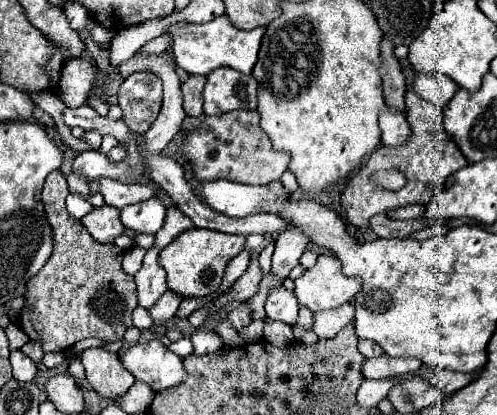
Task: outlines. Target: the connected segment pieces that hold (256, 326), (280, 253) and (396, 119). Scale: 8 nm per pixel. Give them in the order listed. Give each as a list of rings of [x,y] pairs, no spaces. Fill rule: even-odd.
[[[252,321],[250,325],[244,327],[244,339],[248,339],[248,341],[260,341],[262,339],[262,327],[264,327],[262,321]]]
[[[290,227],[278,233],[276,249],[272,255],[272,273],[276,273],[280,279],[288,277],[288,273],[298,265],[302,253],[312,245],[312,239],[300,227]]]
[[[386,105],[386,109],[380,111],[380,129],[382,129],[382,145],[398,147],[406,143],[406,139],[410,137],[410,125],[406,121],[406,115],[390,105]]]

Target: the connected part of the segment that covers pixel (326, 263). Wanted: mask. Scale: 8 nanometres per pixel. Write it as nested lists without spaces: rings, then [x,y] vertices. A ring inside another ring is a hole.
[[[320,255],[316,265],[296,279],[294,293],[302,307],[316,313],[352,301],[360,287],[360,279],[342,273],[342,263],[336,255]]]

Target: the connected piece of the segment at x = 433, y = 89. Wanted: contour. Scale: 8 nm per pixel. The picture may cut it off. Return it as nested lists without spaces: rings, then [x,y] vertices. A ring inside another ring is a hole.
[[[418,73],[412,83],[412,91],[422,99],[434,103],[436,107],[446,107],[452,95],[458,91],[456,83],[448,79],[448,75],[440,73]]]

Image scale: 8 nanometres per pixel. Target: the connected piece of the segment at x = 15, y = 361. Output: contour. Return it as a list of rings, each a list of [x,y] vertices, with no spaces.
[[[12,351],[10,363],[14,369],[14,379],[18,381],[32,381],[38,373],[38,365],[30,357],[26,357],[22,351]]]

